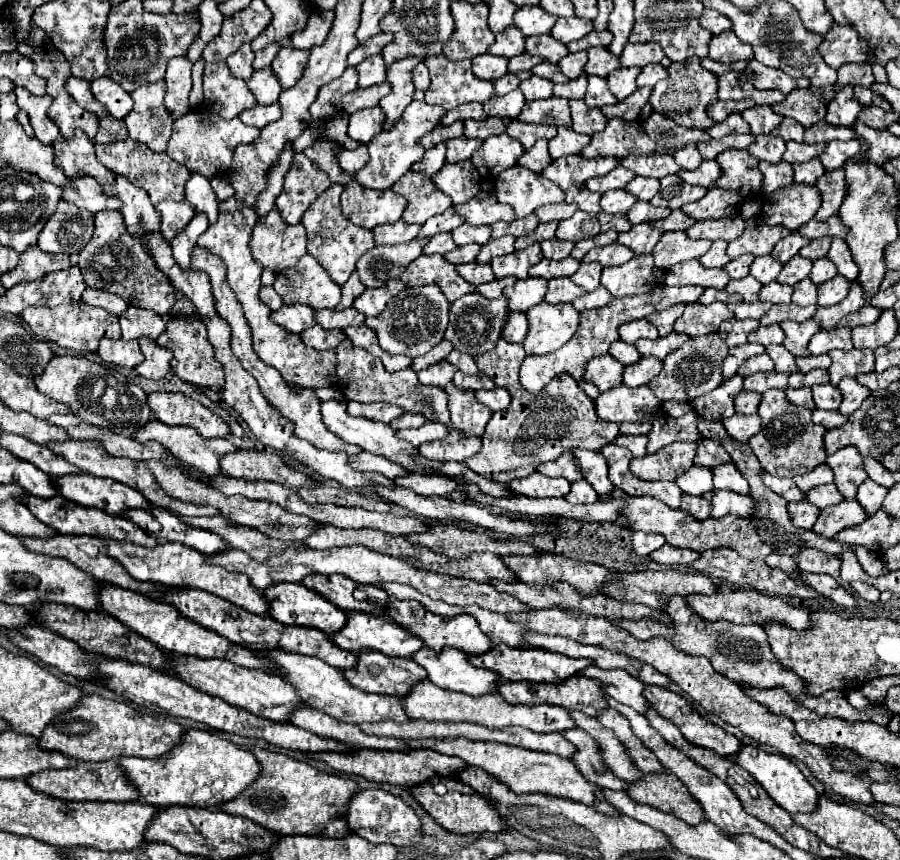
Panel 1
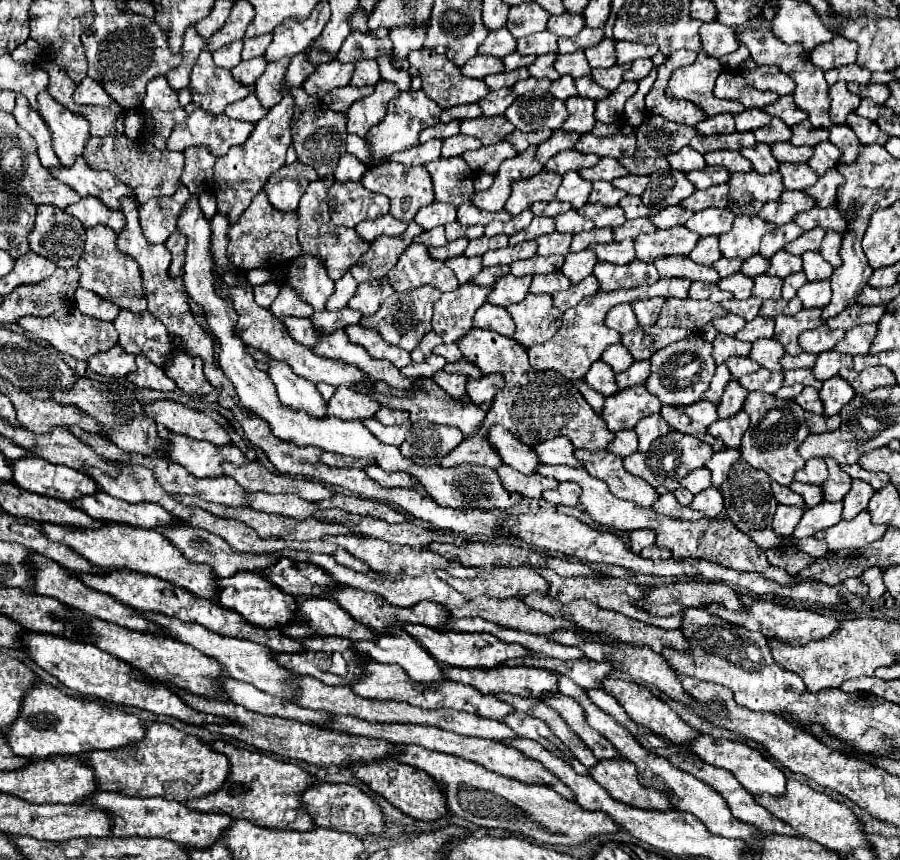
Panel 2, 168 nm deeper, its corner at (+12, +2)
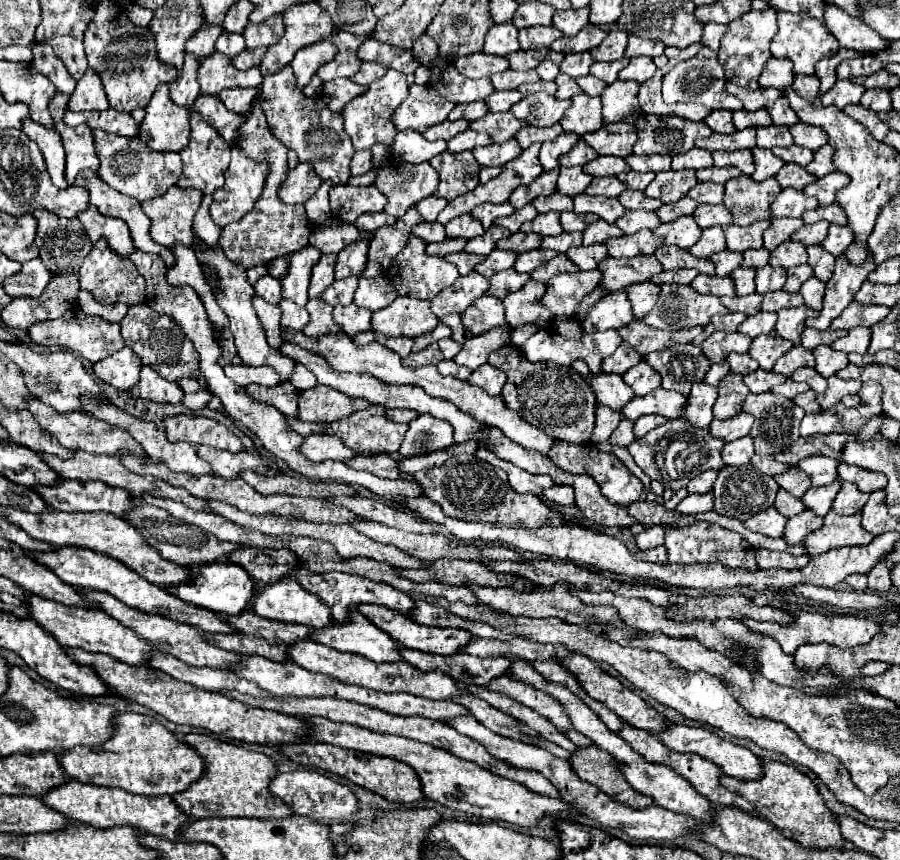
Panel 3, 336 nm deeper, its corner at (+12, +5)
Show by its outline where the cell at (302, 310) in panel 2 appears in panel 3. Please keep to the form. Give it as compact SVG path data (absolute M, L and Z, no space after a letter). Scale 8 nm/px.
M310 244L304 246L300 252L288 254L288 276L280 280L282 296L296 302L298 306L306 306L308 302L308 284L310 284L310 270L320 260L322 252L312 248Z

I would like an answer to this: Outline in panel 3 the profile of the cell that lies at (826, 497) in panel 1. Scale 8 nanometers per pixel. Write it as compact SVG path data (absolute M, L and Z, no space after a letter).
M792 466L788 472L780 474L780 476L774 476L774 480L778 482L778 486L786 492L790 492L792 496L796 498L802 498L804 492L810 488L810 482L808 482L808 476L804 476L804 472L800 472L798 466Z

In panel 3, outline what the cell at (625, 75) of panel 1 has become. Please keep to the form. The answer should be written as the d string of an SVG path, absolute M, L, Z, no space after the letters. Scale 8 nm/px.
M628 58L616 60L616 62L594 62L590 68L590 74L598 80L604 80L606 84L612 84L618 78L618 72L628 64Z

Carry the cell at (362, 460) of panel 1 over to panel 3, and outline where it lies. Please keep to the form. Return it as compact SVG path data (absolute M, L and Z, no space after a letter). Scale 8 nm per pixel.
M308 436L304 438L300 452L312 462L322 462L322 460L342 460L344 462L344 456L346 458L354 456L354 452L348 450L336 436Z

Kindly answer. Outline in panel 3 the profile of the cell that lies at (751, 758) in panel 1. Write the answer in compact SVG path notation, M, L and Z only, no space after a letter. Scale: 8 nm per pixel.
M668 724L668 728L664 728L664 732L658 732L658 738L662 740L662 744L666 744L674 752L700 754L702 758L714 762L726 776L732 776L732 778L738 778L738 780L756 780L756 778L762 776L760 774L762 772L762 764L748 748L732 744L732 742L712 734L710 730L692 728L692 726L686 726L686 724Z

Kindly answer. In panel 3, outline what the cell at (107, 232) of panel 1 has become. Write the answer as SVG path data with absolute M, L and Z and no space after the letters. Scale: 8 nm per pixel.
M100 240L92 246L92 252L84 260L78 276L80 276L80 288L90 292L100 304L120 304L122 302L126 306L134 306L134 304L144 302L144 296L146 296L144 278L138 274L132 260L120 258L116 256L116 252L110 252L110 246L106 244L106 240Z

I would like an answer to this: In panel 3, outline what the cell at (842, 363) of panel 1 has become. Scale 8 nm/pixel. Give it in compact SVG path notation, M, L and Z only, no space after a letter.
M820 346L820 348L814 348L814 358L816 358L816 370L818 374L822 374L824 378L830 378L834 376L840 368L848 366L848 356L844 352L836 352L832 350L830 346Z

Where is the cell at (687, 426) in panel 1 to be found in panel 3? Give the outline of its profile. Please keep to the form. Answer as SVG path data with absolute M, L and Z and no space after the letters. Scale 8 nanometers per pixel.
M650 414L650 416L640 416L636 422L634 422L634 434L636 434L636 438L642 438L642 436L646 436L650 430L654 430L654 428L658 428L660 424L666 424L668 420L664 418L664 416L654 416L654 414Z

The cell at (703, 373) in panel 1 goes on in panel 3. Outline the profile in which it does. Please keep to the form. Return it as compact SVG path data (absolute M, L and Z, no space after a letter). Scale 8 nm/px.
M676 344L674 348L652 352L646 362L662 376L662 388L676 390L688 396L694 382L702 382L710 368L708 358L704 358L700 346Z

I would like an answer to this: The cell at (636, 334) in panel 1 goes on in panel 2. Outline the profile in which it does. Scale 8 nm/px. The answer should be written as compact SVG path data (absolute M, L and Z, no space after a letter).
M630 305L612 307L612 309L608 311L604 323L606 323L610 329L618 331L620 335L624 335L624 333L628 333L628 331L636 331L636 327L640 327Z

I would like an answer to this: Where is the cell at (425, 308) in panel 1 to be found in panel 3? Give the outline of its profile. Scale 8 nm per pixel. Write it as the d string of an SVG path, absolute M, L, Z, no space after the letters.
M398 296L390 306L372 314L372 330L384 336L410 336L432 332L438 318L430 310L430 302Z

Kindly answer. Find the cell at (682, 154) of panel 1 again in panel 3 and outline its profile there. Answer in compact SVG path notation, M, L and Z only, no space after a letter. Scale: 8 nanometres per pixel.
M692 148L690 152L672 158L672 170L684 170L684 168L700 170L700 168L710 168L710 166L712 166L712 154L704 152L702 148Z

